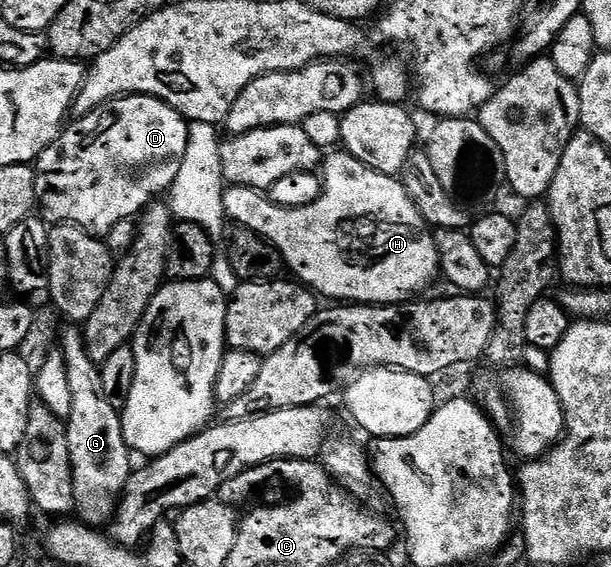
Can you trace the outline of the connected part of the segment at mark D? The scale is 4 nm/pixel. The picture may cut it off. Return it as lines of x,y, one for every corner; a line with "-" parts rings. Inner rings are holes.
119,96
73,122
74,125
63,127
61,136
38,156
34,168
37,207
51,225
74,224
102,238
116,222
134,220
155,198
161,197
161,192
163,195
169,190
176,174
180,174
180,162
184,162
190,124
185,116
155,96

